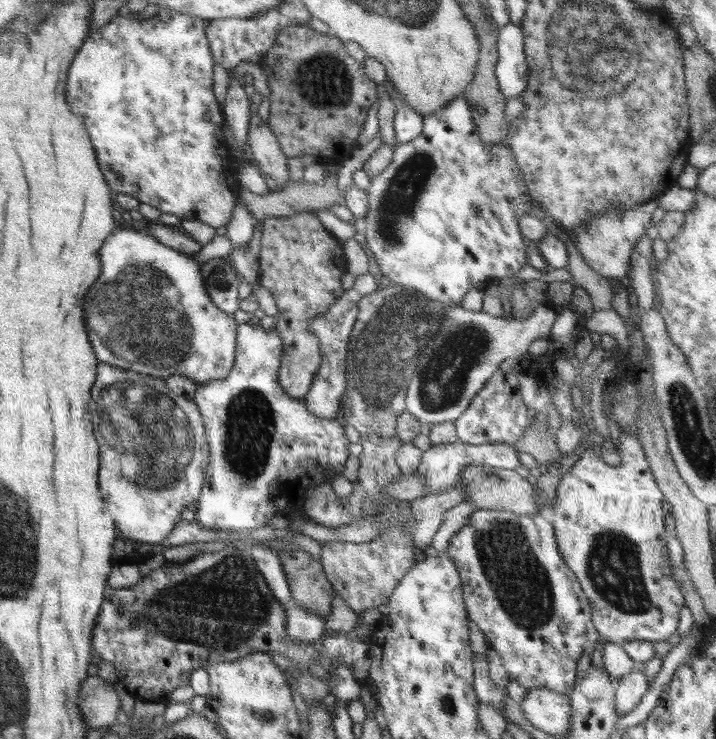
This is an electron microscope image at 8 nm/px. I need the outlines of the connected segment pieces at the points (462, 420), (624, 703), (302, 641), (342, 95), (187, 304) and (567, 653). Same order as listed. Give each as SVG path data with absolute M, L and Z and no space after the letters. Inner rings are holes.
M499 369L453 423L457 438L462 443L483 445L504 442L512 445L522 438L530 426L530 415L530 408L526 406L520 394L517 375L506 374Z
M642 667L633 668L628 674L622 675L616 683L614 694L617 714L623 716L636 708L649 689L648 675Z
M298 606L286 609L286 633L294 639L294 643L304 646L320 639L324 634L325 617L312 614Z
M308 25L284 28L268 52L261 57L260 66L266 72L271 91L271 105L267 120L282 152L289 157L304 157L322 165L348 160L355 148L368 111L377 100L378 85L365 73L364 65L345 50L345 43L329 33L317 33Z
M134 224L134 228L126 230L126 228L116 227L110 236L108 236L97 256L100 258L100 278L92 284L92 288L88 290L86 298L84 298L84 324L86 332L90 336L90 344L94 349L95 355L99 362L107 363L109 366L122 367L136 373L144 373L153 377L167 379L174 375L184 376L193 380L196 384L206 384L211 381L223 380L230 375L233 370L236 354L236 335L238 332L238 323L234 320L234 316L221 312L208 297L199 269L201 264L194 261L192 255L186 255L178 250L173 250L164 244L161 244L149 230L146 230L144 224ZM112 326L120 328L122 326L122 334L112 338Z
M477 509L468 518L468 524L465 524L452 536L446 554L454 562L454 566L457 568L462 581L462 594L468 620L472 619L474 621L474 624L484 633L487 646L492 647L502 657L505 669L510 674L510 677L517 680L518 684L526 688L526 690L544 687L563 695L568 694L576 678L578 659L584 654L592 654L597 646L599 634L592 622L591 606L588 602L588 597L586 597L585 592L582 590L576 575L564 562L558 550L556 533L551 523L546 521L540 514L518 515L506 510Z

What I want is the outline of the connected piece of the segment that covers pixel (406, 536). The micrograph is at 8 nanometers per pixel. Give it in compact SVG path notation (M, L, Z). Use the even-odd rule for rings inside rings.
M398 525L384 526L382 535L367 544L330 541L323 542L322 546L320 561L326 578L331 582L336 594L361 616L368 608L377 608L380 604L386 604L400 579L417 562L410 531L404 531Z

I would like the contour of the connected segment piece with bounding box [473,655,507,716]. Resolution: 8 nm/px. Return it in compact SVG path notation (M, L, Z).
M482 655L473 657L474 666L474 692L480 703L484 703L503 716L501 705L504 703L504 697L507 696L507 690L504 687L496 686L490 678L487 659Z

